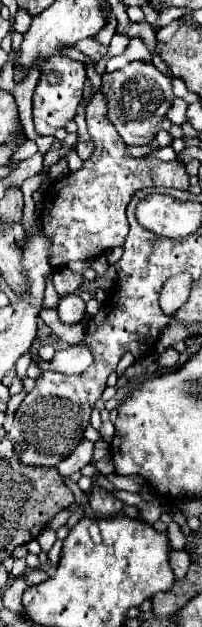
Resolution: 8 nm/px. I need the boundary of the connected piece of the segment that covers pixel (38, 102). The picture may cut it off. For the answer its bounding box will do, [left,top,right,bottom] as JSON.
[33,56,85,136]

